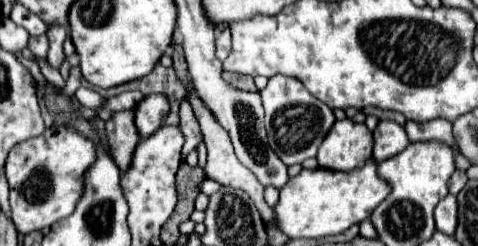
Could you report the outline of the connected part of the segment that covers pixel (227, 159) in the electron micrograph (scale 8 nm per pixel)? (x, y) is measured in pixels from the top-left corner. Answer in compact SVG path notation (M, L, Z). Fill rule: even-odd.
M187 95L189 101L191 101L191 107L193 107L193 113L197 115L197 121L199 121L199 127L201 127L201 133L205 137L205 145L207 145L207 165L205 165L205 175L209 179L215 179L223 185L229 185L229 187L235 187L235 189L243 189L255 203L255 207L259 209L261 217L265 221L271 221L275 223L275 215L273 215L273 209L265 203L263 199L263 185L255 179L255 175L251 171L247 171L247 167L243 167L243 163L239 163L239 159L235 159L235 149L231 147L231 139L227 135L227 131L223 131L223 127L219 127L219 123L215 123L215 117L211 115L211 111L207 111L207 107L203 105L203 101L195 95Z

